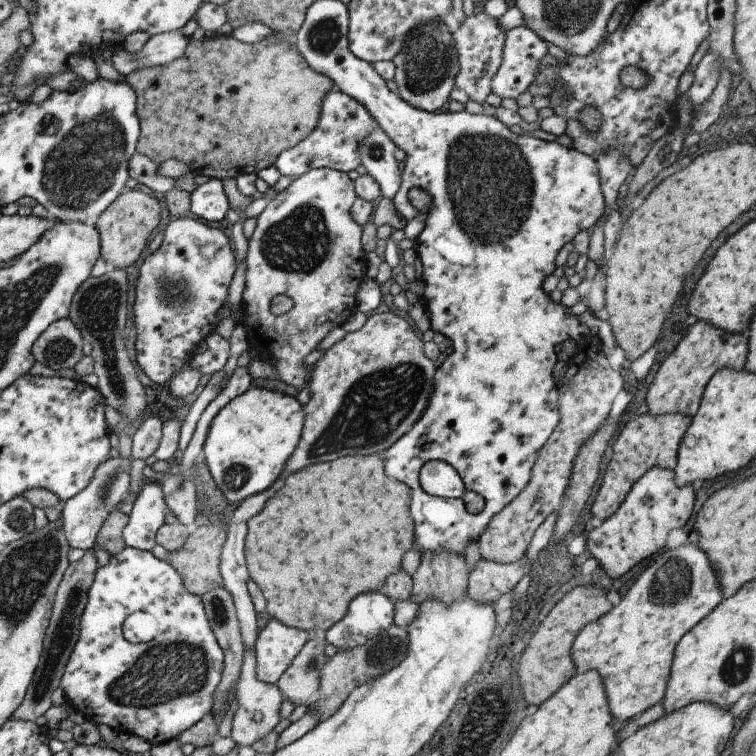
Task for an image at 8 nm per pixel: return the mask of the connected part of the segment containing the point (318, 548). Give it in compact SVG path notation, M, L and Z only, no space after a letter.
M343 456L333 460L331 464L315 464L315 466L307 466L303 470L299 470L297 474L287 476L285 486L281 488L281 492L277 492L277 496L273 496L271 500L267 500L267 504L263 506L263 510L253 516L251 520L247 520L247 536L245 536L245 562L247 562L247 570L249 570L249 578L259 586L259 590L265 594L267 592L267 614L277 618L281 624L296 629L303 629L312 635L322 635L331 624L335 624L337 620L343 618L347 604L351 598L355 598L361 592L375 592L383 586L385 578L393 572L399 570L399 562L403 558L403 554L411 548L413 544L413 522L409 518L409 496L410 490L406 484L397 482L397 480L389 480L383 472L383 461L373 456Z

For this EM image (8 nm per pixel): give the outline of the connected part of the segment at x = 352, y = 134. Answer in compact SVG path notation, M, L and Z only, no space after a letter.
M335 87L331 88L322 96L315 128L291 148L279 152L273 166L281 175L294 177L301 176L311 169L328 168L349 172L360 164L360 142L375 128L374 119L360 102Z

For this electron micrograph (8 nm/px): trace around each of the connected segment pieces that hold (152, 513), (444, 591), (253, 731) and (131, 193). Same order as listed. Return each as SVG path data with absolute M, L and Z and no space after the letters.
M157 481L143 483L122 530L126 546L140 551L151 550L156 544L155 533L164 523L167 512L160 484Z
M424 553L419 566L410 576L412 589L410 601L418 604L425 599L435 599L448 607L466 595L468 574L464 556L452 553Z
M249 647L242 654L240 675L234 688L238 707L232 716L230 731L230 738L241 747L250 746L273 730L273 727L279 722L278 710L283 701L282 694L274 684L267 684L256 679L255 665L254 650Z
M125 189L117 198L104 208L94 227L98 232L100 257L106 262L109 269L123 269L133 264L147 242L151 230L159 224L164 215L163 203L147 194L147 191Z

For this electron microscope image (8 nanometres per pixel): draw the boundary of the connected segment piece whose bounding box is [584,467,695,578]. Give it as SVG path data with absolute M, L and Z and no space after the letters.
M651 467L638 478L625 495L619 508L603 522L595 523L585 539L584 557L591 557L607 576L619 578L637 562L659 552L671 530L683 528L691 516L695 500L691 485L679 488L670 469Z

